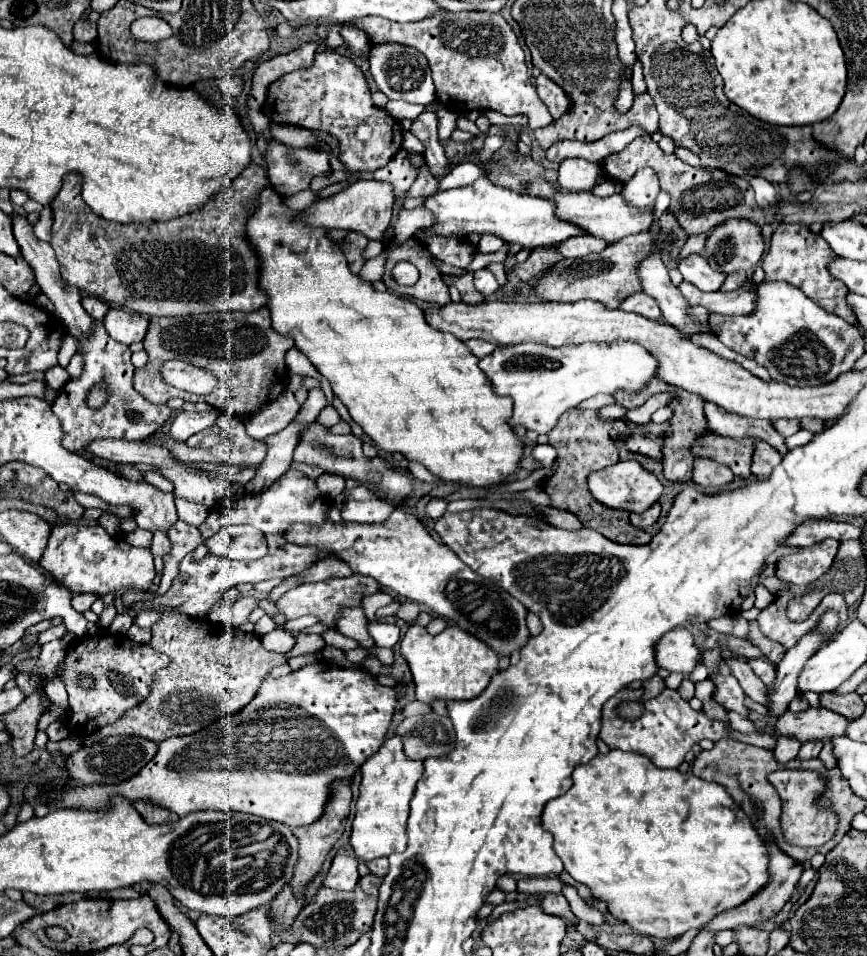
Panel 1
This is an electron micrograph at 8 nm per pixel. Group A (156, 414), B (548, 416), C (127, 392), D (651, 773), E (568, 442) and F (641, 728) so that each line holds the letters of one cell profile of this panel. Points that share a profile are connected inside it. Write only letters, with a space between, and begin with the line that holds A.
A C
B
D
E
F

